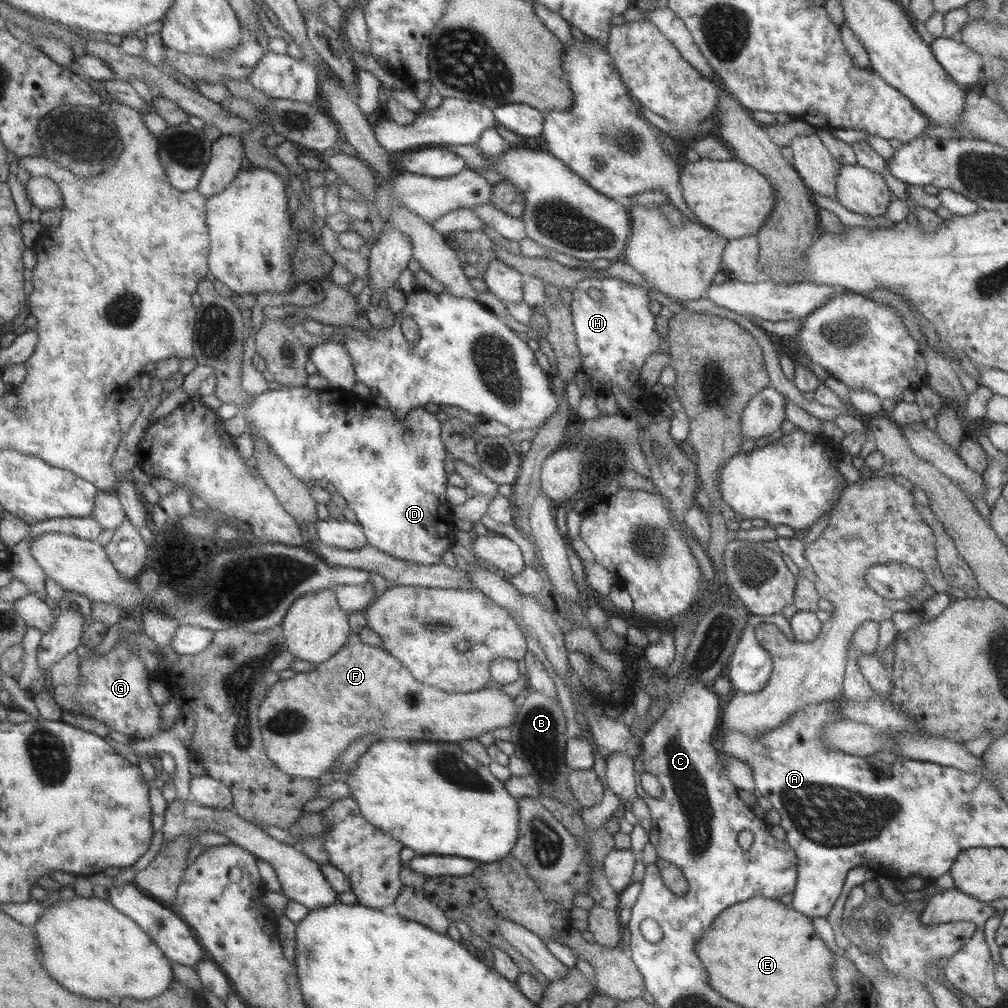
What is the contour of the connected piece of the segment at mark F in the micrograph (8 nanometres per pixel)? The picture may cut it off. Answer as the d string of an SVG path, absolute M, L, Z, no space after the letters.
M350 633L345 645L311 672L299 672L288 679L279 679L269 687L258 708L259 731L268 759L287 776L317 779L332 766L336 756L351 741L363 735L375 735L375 741L432 740L458 743L477 739L483 733L509 728L518 707L514 697L501 690L483 687L473 692L449 693L421 684L411 676L399 660L393 659L381 647L368 646L359 641L357 633Z

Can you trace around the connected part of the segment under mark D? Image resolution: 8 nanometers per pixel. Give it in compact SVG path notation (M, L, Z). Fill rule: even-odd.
M305 386L287 388L283 387L279 390L267 390L257 396L253 396L249 406L244 410L243 417L246 422L246 431L251 437L259 436L264 440L264 443L269 447L279 459L285 463L285 466L293 473L295 478L301 482L307 483L310 480L318 480L320 485L327 482L333 485L333 488L345 499L348 508L354 511L357 524L362 528L365 535L367 545L373 546L378 551L384 552L393 558L417 563L422 565L434 565L441 563L441 555L446 548L449 548L455 543L454 541L454 523L449 522L449 504L445 498L445 489L448 485L448 463L447 452L444 444L440 439L440 424L435 419L435 415L429 413L423 407L411 409L405 413L404 419L400 421L395 415L392 415L390 410L381 407L362 408L357 404L353 408L335 405L333 402L324 399L324 396L319 391L310 390Z

